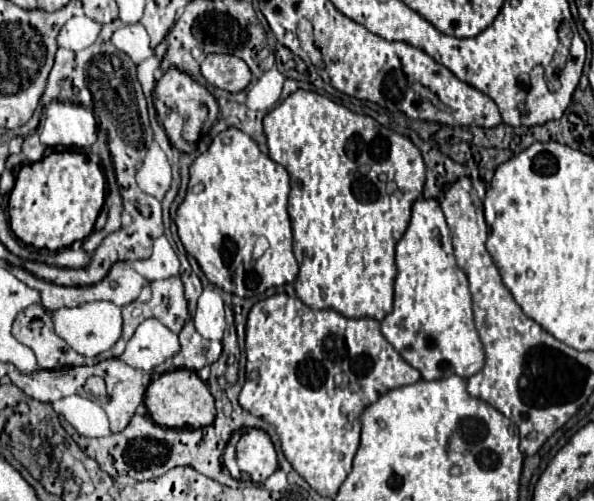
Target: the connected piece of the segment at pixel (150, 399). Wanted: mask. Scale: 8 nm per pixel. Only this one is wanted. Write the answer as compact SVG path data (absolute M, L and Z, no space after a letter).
M175 369L151 381L145 393L145 407L157 425L171 429L199 429L207 427L215 419L215 403L207 383L203 383L199 375L189 369Z

